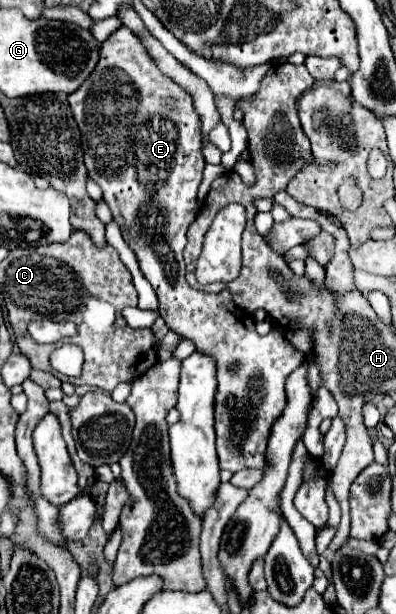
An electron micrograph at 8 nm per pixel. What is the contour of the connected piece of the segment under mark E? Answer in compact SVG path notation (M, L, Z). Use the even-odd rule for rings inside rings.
M121 27L117 29L115 33L106 39L105 43L101 45L101 59L95 67L95 71L89 75L89 79L75 91L69 95L69 105L71 105L71 111L73 111L73 117L75 121L79 123L79 131L81 131L81 147L83 147L83 153L85 153L85 167L89 171L89 177L103 189L103 199L105 203L109 205L117 205L119 211L121 211L121 217L123 221L119 223L121 225L121 233L123 233L123 239L131 245L131 249L135 251L137 255L137 261L139 261L139 267L145 275L145 279L153 285L157 297L159 297L159 315L165 319L167 327L177 331L183 339L193 339L197 349L199 351L205 351L209 355L215 357L215 363L217 363L217 379L219 379L219 387L217 387L217 397L215 397L215 433L217 433L217 455L219 455L219 467L221 469L227 469L231 473L237 473L241 469L261 469L263 463L265 463L265 443L267 443L267 437L269 437L269 431L271 431L271 425L273 421L281 415L283 407L285 407L285 391L283 391L283 385L285 385L285 379L287 375L299 367L303 361L305 361L305 353L299 351L283 333L279 333L277 329L273 329L267 337L261 337L255 329L255 321L251 315L247 315L243 309L239 309L233 299L231 299L231 293L229 291L221 291L221 293L205 293L205 291L197 291L193 289L187 281L185 281L185 261L183 261L183 249L185 249L185 231L189 227L189 223L197 217L197 211L199 211L199 203L197 203L197 189L199 189L199 183L201 183L201 173L203 173L203 167L205 167L205 161L203 161L203 155L201 155L201 121L197 117L197 111L193 109L193 97L189 97L189 93L185 93L185 89L179 91L179 85L173 83L173 91L171 91L171 79L165 77L159 69L157 69L157 63L153 61L153 57L149 57L147 49L141 45L141 39L127 27ZM159 97L175 97L177 99L177 107L173 111L165 111L161 105L159 105Z

